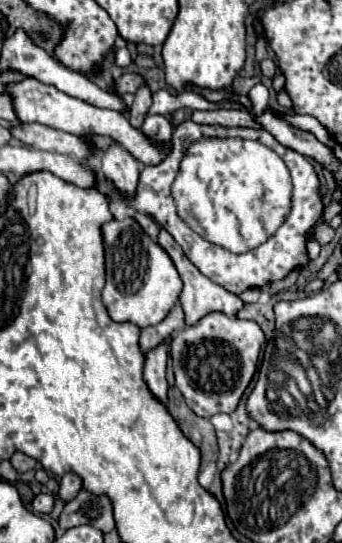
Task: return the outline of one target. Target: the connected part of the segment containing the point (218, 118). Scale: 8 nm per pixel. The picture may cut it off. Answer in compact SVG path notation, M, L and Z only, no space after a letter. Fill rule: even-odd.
M219 108L219 110L193 110L191 120L197 122L197 124L253 126L253 128L259 128L257 122L249 114L245 114L243 110L225 110L225 108Z

